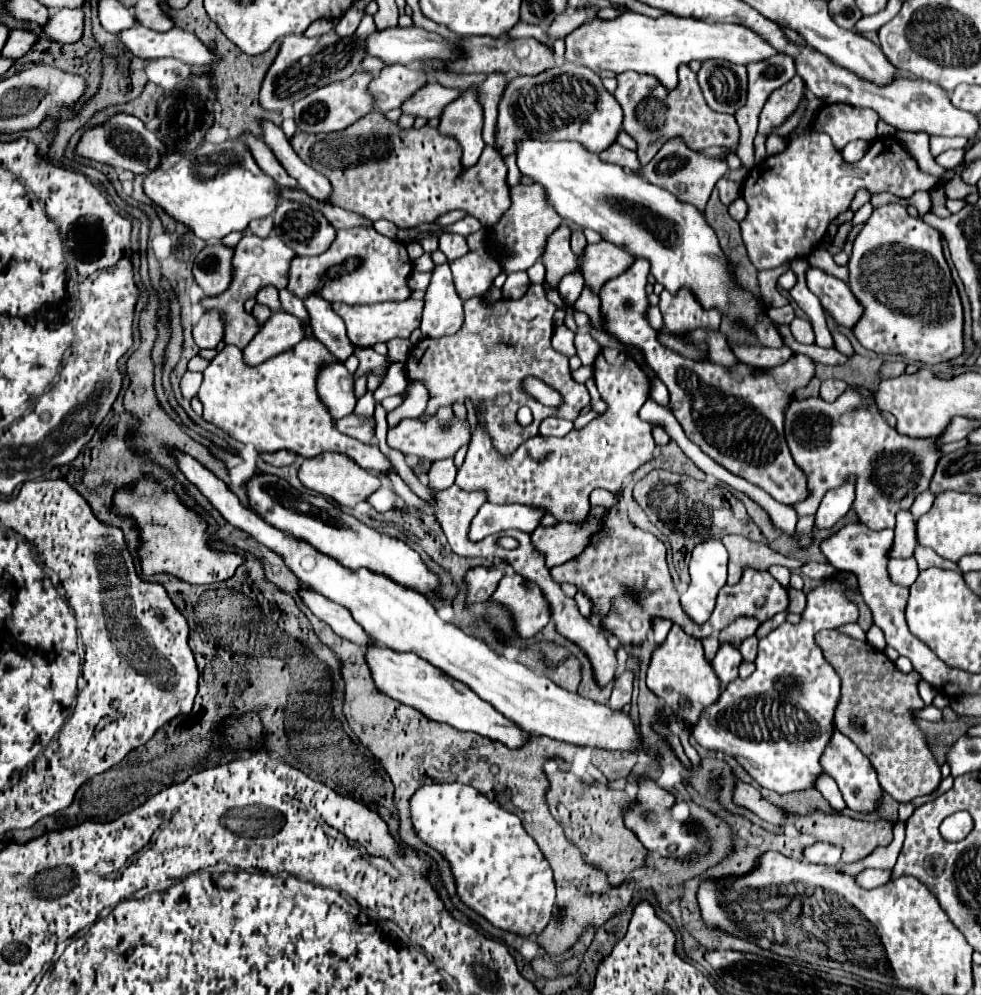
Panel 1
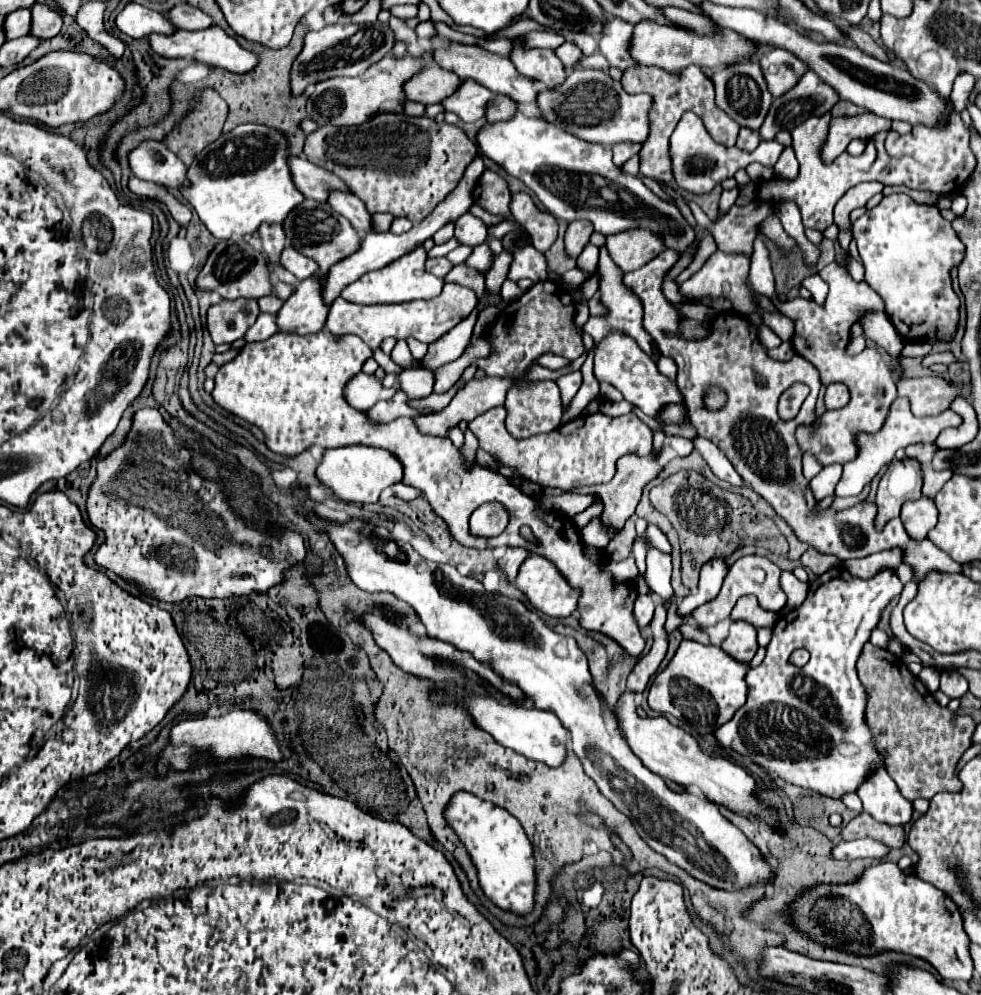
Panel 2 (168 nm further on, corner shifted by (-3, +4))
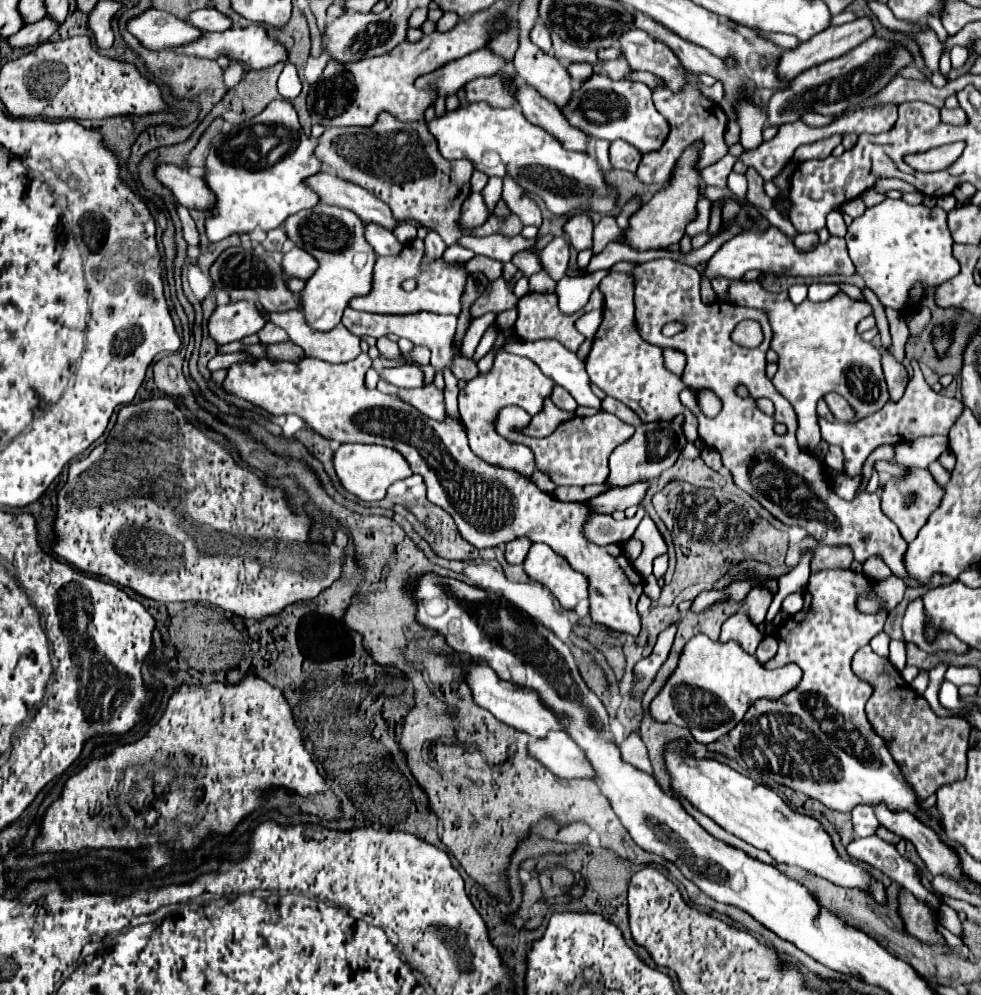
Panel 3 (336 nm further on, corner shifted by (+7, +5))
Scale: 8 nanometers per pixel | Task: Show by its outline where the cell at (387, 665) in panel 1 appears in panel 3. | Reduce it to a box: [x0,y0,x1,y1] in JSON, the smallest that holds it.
[528,732,594,778]

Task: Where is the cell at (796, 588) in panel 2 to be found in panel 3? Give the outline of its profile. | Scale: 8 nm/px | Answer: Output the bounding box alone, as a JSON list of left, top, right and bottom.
[782,592,804,614]

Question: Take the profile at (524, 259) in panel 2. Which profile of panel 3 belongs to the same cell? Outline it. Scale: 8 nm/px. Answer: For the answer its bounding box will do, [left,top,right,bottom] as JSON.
[472,278,518,318]

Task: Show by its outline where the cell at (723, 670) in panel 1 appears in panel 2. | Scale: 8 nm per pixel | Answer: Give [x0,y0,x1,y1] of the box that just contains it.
[722,621,758,663]

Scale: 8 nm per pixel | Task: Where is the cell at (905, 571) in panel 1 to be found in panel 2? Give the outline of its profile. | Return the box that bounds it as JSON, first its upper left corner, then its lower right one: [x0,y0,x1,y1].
[714,567,902,799]

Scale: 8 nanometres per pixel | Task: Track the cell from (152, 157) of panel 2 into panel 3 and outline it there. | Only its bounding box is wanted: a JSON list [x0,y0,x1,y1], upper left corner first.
[154,164,214,210]

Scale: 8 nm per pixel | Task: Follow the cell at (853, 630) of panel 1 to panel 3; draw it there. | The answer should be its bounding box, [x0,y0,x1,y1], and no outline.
[870,632,890,656]

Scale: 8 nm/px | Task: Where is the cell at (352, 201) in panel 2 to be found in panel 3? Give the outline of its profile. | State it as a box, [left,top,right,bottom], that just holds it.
[364,224,402,256]

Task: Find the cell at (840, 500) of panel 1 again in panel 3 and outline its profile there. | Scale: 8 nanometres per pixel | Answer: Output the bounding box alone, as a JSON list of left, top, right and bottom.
[820,360,964,478]

